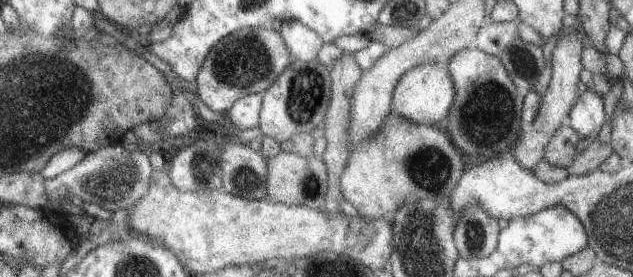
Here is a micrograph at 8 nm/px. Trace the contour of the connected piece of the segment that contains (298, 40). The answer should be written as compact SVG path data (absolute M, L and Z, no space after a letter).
M284 20L280 25L282 39L294 60L314 60L325 41L300 21Z

